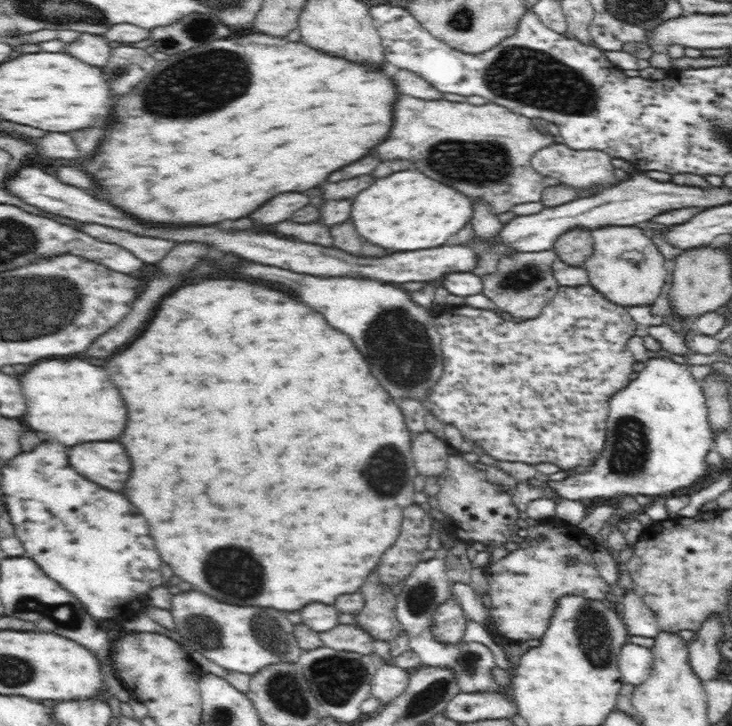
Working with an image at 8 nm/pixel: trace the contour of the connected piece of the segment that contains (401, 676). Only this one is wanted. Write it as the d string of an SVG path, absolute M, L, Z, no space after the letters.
M380 662L371 680L371 696L377 698L381 704L394 700L406 690L408 676L409 670Z

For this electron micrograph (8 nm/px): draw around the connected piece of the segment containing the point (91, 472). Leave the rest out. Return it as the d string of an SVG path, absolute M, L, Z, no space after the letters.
M118 442L80 444L68 452L70 466L76 472L88 474L88 480L104 488L114 488L114 492L120 492L122 484L126 484L126 476L130 476L130 460L126 460L126 450Z

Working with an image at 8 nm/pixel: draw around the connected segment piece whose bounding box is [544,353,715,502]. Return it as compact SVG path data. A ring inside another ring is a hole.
M666 353L659 354L657 357L649 358L645 363L644 369L637 372L638 378L629 382L628 386L618 392L612 400L610 400L609 415L606 421L606 440L603 446L602 456L588 470L578 472L578 474L568 475L564 480L549 479L544 482L551 488L560 498L573 501L590 501L590 500L618 500L618 498L626 496L626 500L634 500L634 496L649 496L652 499L659 497L678 496L678 492L686 492L686 488L694 488L694 484L702 484L702 480L706 480L706 476L710 476L710 450L714 448L714 439L709 427L707 401L704 397L700 382L696 381L692 373L688 371L687 364L678 364L669 358Z

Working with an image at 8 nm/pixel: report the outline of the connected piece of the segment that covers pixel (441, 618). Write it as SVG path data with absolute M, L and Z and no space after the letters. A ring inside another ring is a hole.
M451 599L444 601L432 614L430 633L440 643L460 643L466 630L467 617L463 608Z

